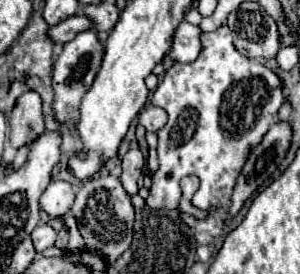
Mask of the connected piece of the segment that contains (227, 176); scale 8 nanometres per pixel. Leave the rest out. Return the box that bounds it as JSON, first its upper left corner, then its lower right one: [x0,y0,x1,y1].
[145,26,283,246]

